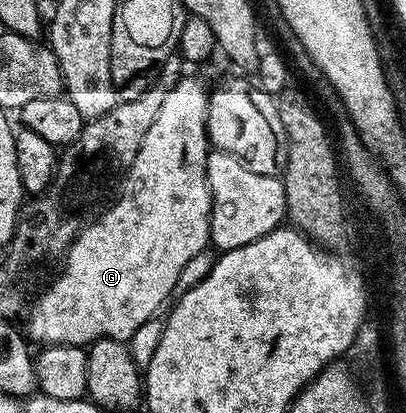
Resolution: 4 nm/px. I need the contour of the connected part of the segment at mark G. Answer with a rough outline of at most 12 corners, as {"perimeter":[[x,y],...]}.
{"perimeter":[[182,77],[28,307],[129,340],[210,245],[210,91]]}

